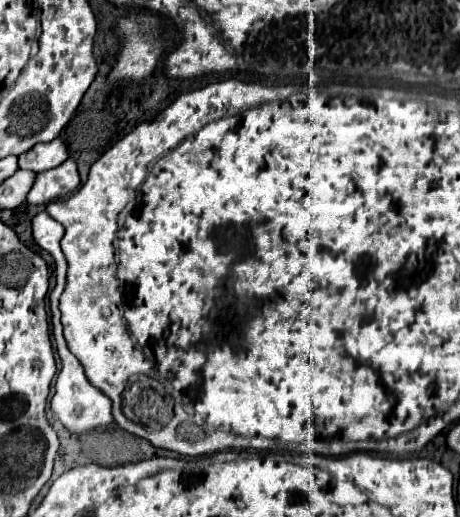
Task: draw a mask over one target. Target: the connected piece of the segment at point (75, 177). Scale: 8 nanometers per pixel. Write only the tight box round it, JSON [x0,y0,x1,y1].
[27,158,81,204]

